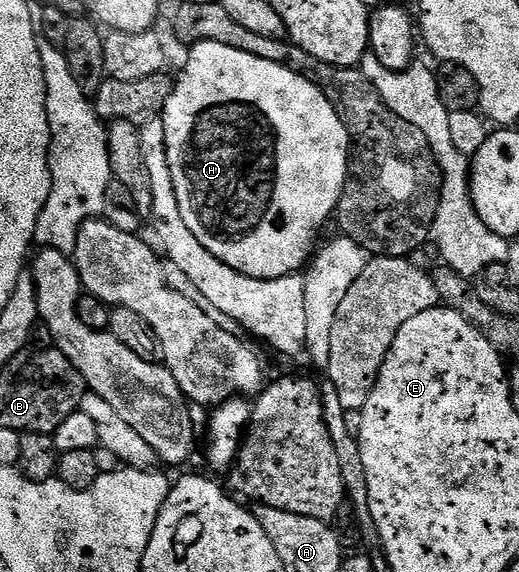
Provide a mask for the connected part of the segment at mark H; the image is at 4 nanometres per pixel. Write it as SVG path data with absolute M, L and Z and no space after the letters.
M201 42L194 45L190 51L191 57L188 58L179 80L177 76L174 81L171 96L161 113L165 126L169 174L173 178L173 190L177 194L181 218L185 218L185 226L193 230L193 238L197 238L197 242L201 242L201 246L205 246L205 250L209 250L213 258L225 262L225 266L249 278L272 280L296 275L312 259L313 249L316 247L315 239L318 238L323 223L334 217L335 208L347 181L351 137L347 135L341 118L335 113L335 107L325 98L319 87L304 76L298 76L285 65L257 58L253 54L245 54L241 50L233 50L233 46L221 46L221 42Z

